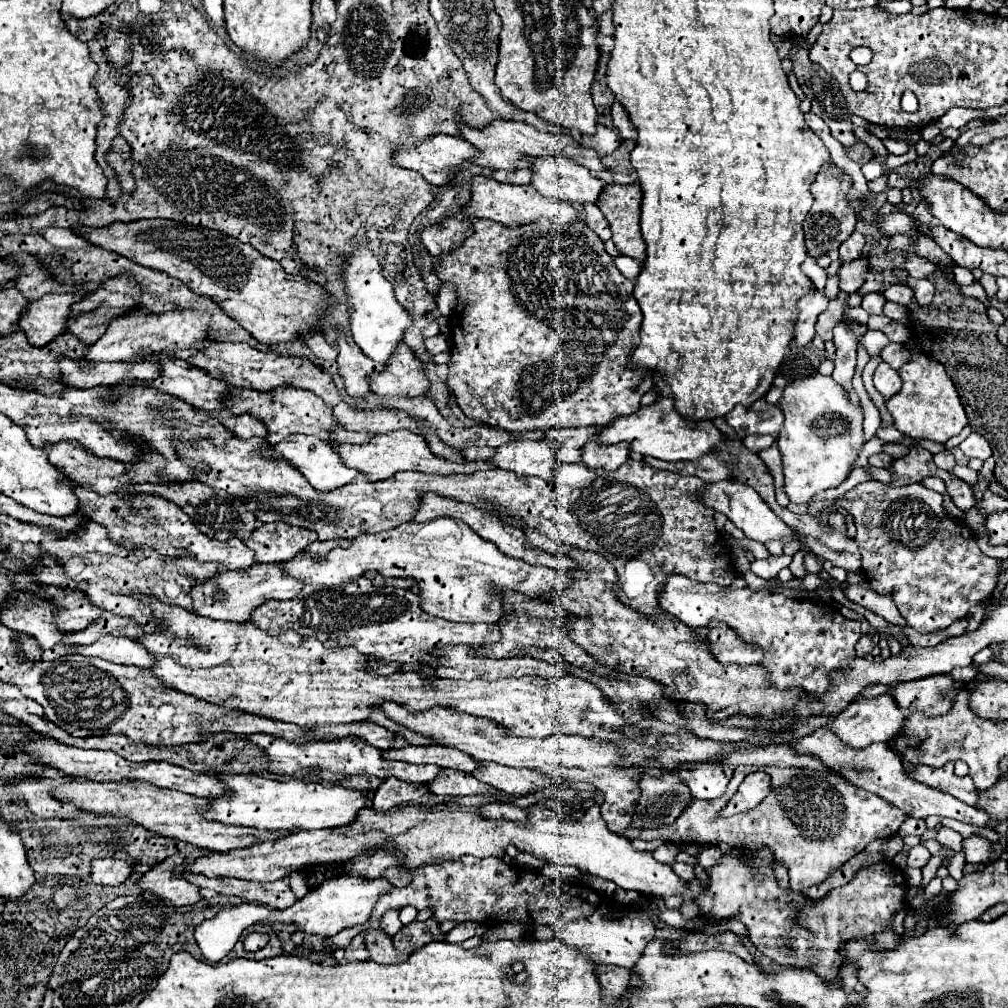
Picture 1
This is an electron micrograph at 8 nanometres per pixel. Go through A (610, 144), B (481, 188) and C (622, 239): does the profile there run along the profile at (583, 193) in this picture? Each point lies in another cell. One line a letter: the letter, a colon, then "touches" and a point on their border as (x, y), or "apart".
A: apart
B: touches (547, 196)
C: touches (601, 194)

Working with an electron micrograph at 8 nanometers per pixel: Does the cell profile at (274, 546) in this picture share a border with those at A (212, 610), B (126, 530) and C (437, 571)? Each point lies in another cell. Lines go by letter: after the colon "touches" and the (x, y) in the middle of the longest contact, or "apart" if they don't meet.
A: touches (268, 563)
B: touches (251, 549)
C: touches (291, 558)

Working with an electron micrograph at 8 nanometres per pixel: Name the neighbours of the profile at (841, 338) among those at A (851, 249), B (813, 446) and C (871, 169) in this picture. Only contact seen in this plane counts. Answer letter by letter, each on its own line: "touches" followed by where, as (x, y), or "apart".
A: apart
B: touches (844, 390)
C: apart

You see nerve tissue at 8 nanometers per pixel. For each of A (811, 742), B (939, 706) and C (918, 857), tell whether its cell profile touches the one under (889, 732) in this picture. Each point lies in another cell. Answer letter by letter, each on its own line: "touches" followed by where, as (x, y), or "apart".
A: touches (851, 746)
B: touches (896, 703)
C: apart

